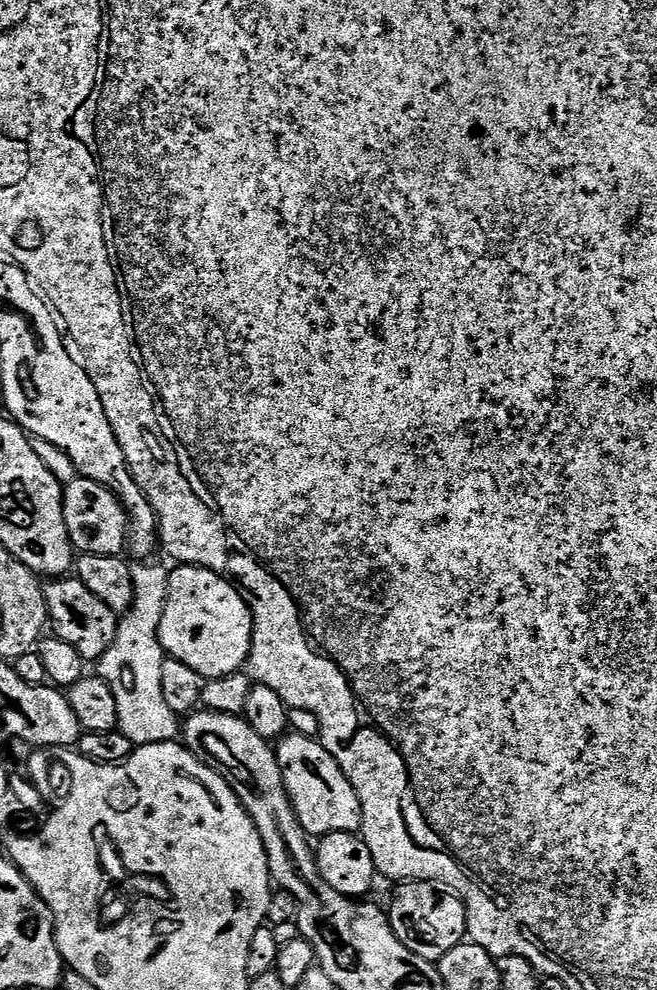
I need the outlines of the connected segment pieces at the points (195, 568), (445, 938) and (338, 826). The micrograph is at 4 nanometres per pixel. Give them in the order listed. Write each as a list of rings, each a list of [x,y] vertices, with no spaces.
[[[180,564],[169,571],[166,606],[162,610],[162,622],[158,626],[156,637],[171,659],[186,662],[186,666],[190,666],[190,670],[198,670],[205,681],[234,674],[247,665],[248,658],[252,655],[253,623],[254,613],[245,593],[239,592],[227,576],[220,576],[200,564]]]
[[[427,881],[401,883],[388,909],[388,917],[396,937],[420,958],[438,962],[452,948],[463,943],[467,935],[467,912],[463,902],[453,893],[441,892]]]
[[[292,732],[280,741],[275,741],[278,770],[282,770],[282,782],[286,786],[286,794],[294,806],[294,814],[302,826],[302,830],[310,838],[319,838],[326,834],[339,832],[359,833],[362,822],[362,802],[358,802],[358,794],[354,786],[350,786],[350,778],[342,774],[342,766],[326,750],[319,739],[299,736]]]

